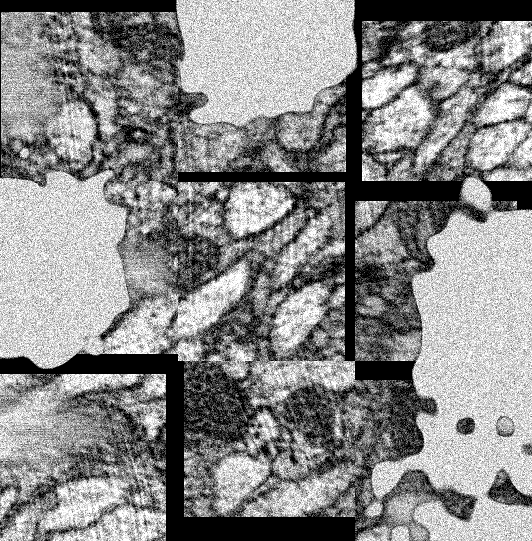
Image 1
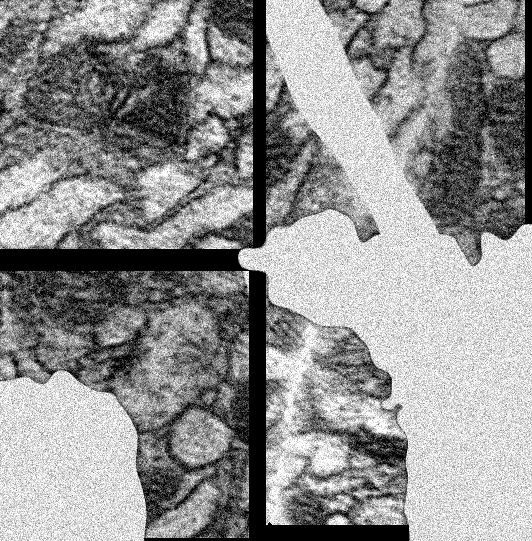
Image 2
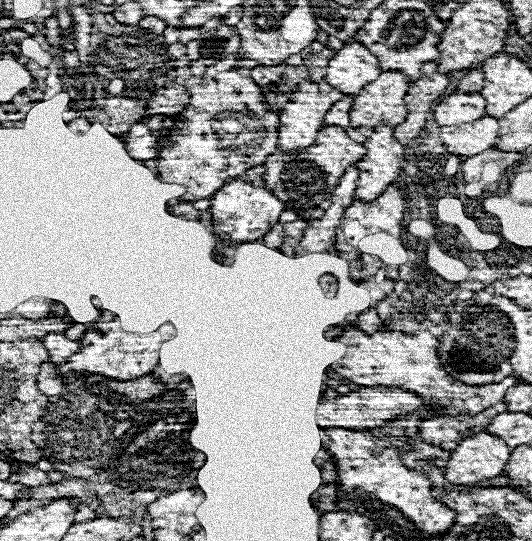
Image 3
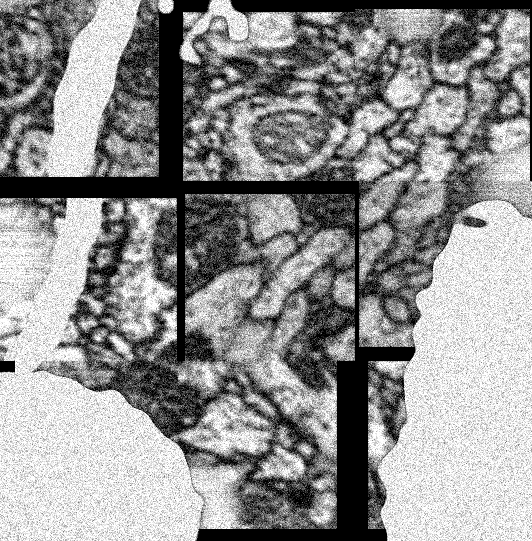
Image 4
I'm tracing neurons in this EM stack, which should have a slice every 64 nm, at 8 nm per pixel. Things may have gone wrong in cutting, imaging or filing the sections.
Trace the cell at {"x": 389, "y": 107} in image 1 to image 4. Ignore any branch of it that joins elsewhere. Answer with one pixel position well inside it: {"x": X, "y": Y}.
{"x": 444, "y": 108}

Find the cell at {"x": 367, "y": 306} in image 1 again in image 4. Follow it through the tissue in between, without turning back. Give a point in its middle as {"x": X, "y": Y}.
{"x": 397, "y": 307}

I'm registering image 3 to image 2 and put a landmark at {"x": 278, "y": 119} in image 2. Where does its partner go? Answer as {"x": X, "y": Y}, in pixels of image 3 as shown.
{"x": 315, "y": 157}

